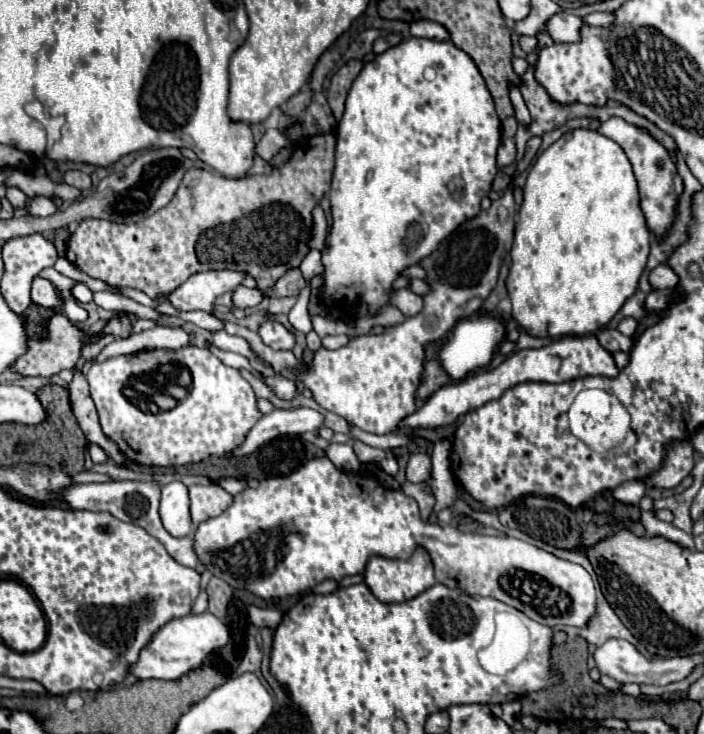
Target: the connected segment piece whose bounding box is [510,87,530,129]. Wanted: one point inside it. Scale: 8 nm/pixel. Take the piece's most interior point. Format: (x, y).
(522, 115)

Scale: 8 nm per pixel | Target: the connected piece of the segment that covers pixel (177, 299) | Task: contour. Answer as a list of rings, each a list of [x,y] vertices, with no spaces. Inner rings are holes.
[[[202,271],[176,287],[166,301],[178,311],[210,311],[216,297],[234,291],[244,279],[238,271]]]

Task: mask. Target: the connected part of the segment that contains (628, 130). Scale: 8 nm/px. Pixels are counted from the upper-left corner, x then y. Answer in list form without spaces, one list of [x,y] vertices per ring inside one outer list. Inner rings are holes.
[[[612,117],[608,121],[604,121],[598,129],[602,135],[614,139],[628,155],[632,167],[634,167],[634,175],[640,187],[640,199],[642,199],[642,211],[646,215],[648,227],[650,231],[660,237],[674,221],[674,207],[676,207],[676,199],[682,193],[682,179],[676,171],[674,161],[670,159],[670,153],[666,151],[666,147],[662,143],[658,143],[652,135],[640,131],[634,125],[624,121],[620,117]]]

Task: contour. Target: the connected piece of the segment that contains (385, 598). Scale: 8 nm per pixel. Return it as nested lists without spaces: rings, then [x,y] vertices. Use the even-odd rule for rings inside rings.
[[[416,547],[410,559],[400,561],[400,559],[384,559],[384,557],[372,557],[368,561],[368,567],[364,571],[364,581],[370,587],[370,591],[382,601],[382,603],[404,603],[408,599],[418,597],[422,591],[430,589],[436,579],[434,579],[434,567],[430,561],[430,555],[426,549]]]

